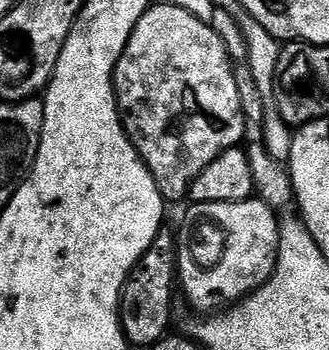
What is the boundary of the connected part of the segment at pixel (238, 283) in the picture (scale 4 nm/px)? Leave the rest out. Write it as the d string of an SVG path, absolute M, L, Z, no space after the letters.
M251 197L239 203L195 203L187 206L182 228L177 228L178 278L180 291L198 313L222 313L239 301L250 298L272 277L278 264L280 219L275 208L264 200Z

